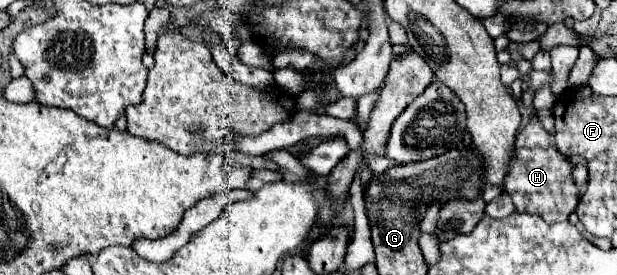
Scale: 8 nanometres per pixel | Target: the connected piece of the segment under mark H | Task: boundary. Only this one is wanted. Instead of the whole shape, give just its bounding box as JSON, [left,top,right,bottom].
[504,117,578,223]

